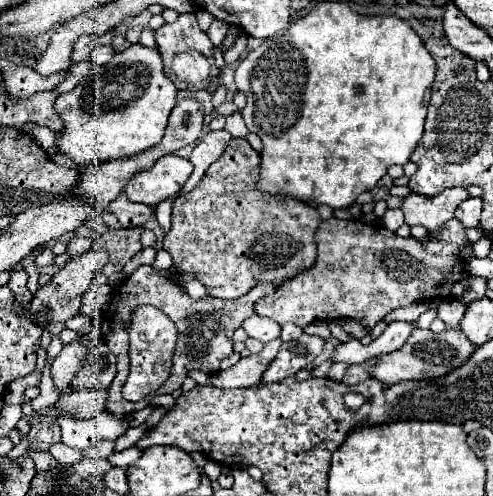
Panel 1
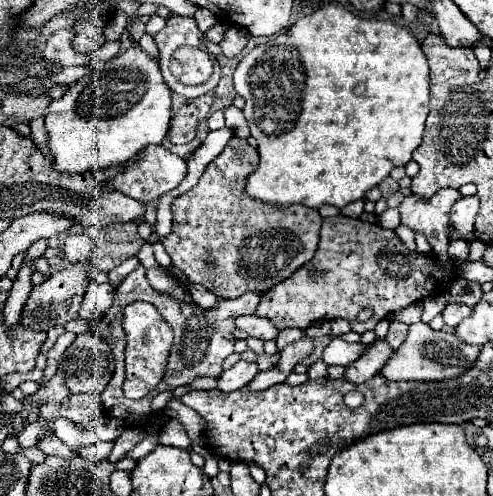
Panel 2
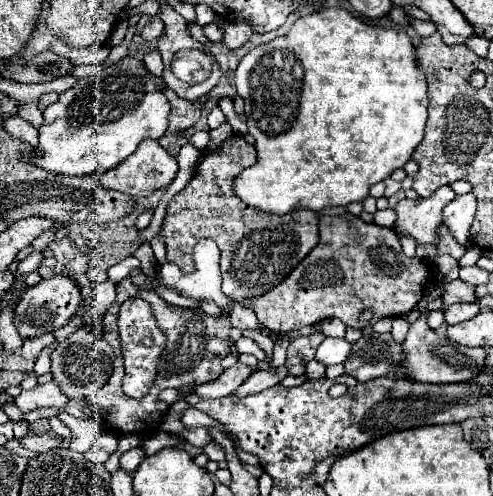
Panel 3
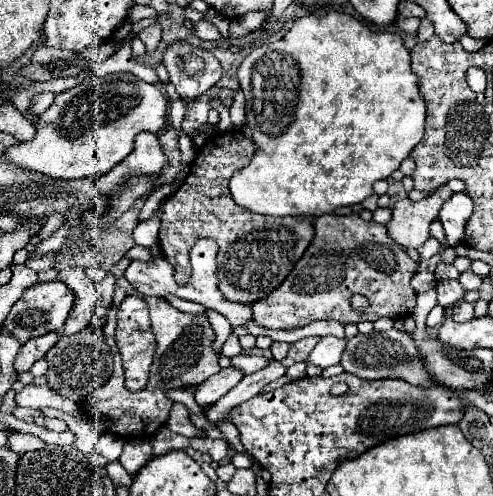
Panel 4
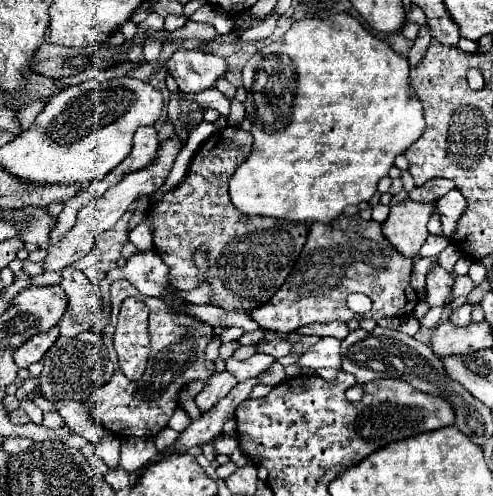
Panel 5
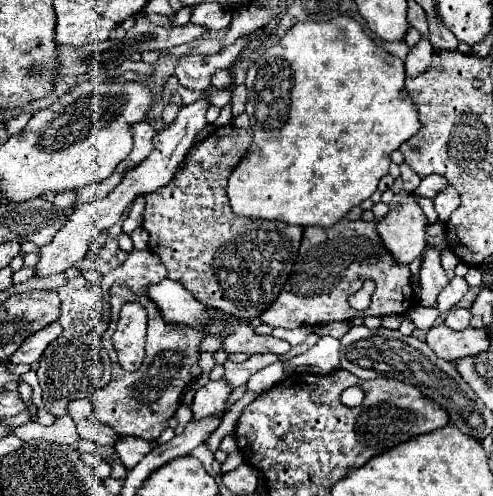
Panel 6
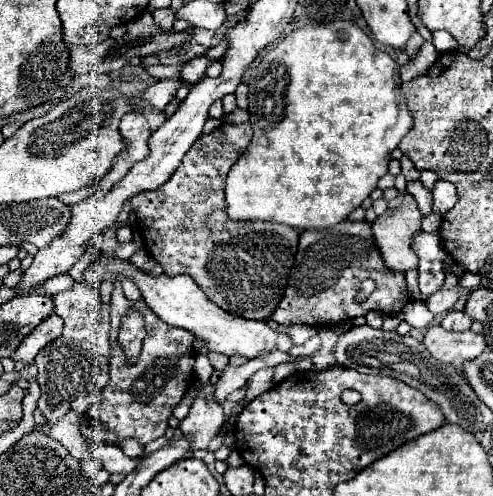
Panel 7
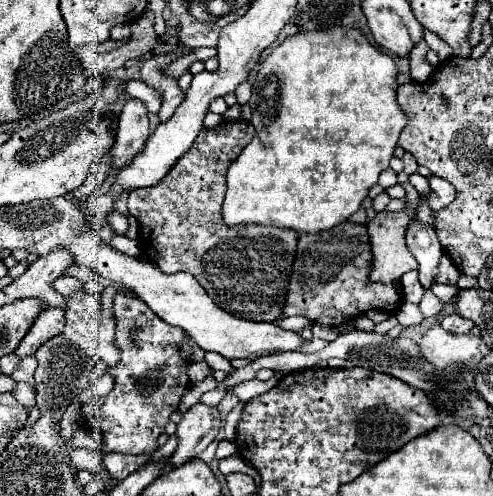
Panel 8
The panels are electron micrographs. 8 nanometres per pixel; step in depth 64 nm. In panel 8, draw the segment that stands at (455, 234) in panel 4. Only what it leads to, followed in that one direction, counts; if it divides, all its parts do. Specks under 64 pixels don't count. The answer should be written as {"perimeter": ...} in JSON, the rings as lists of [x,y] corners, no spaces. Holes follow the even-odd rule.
{"perimeter":[[[438,176],[430,178],[430,200],[428,200],[428,204],[434,212],[440,208],[446,208],[454,198],[456,198],[456,190],[452,188],[450,182],[446,182]]]}

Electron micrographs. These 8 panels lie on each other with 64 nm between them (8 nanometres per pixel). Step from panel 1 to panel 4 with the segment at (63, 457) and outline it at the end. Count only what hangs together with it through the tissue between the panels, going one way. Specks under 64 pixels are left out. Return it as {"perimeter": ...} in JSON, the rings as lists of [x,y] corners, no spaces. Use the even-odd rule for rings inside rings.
{"perimeter":[[[12,434],[10,438],[8,438],[8,448],[10,450],[14,450],[14,452],[30,452],[30,450],[40,450],[40,448],[44,448],[46,444],[44,444],[44,440],[40,440],[40,438],[36,438],[36,436],[30,436],[30,434]]]}

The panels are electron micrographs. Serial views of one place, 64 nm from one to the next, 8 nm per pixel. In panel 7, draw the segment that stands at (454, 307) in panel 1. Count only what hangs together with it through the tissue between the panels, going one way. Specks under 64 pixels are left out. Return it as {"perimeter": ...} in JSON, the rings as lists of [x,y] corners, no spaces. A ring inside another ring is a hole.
{"perimeter":[[[450,310],[444,318],[442,318],[442,326],[446,330],[456,330],[456,332],[462,332],[462,330],[468,330],[472,324],[472,320],[464,314],[464,312],[458,312],[458,310]]]}

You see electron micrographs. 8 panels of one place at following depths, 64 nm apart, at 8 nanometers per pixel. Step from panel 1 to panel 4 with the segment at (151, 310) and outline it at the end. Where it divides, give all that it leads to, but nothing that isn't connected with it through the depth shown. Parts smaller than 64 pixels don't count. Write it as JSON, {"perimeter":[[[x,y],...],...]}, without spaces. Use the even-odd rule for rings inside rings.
{"perimeter":[[[128,296],[118,308],[118,328],[116,328],[116,342],[124,362],[125,385],[130,392],[138,392],[146,388],[148,372],[152,364],[152,356],[156,352],[156,336],[152,332],[152,322],[148,316],[148,304],[140,296]]]}

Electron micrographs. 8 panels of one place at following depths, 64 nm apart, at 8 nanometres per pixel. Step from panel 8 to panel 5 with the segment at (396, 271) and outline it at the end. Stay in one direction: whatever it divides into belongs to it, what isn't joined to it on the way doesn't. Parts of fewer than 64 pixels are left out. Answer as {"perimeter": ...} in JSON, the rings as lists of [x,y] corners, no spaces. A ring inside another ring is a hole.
{"perimeter":[[[396,202],[390,206],[390,216],[382,224],[384,236],[400,254],[414,258],[426,242],[426,224],[434,212],[436,202]]]}

